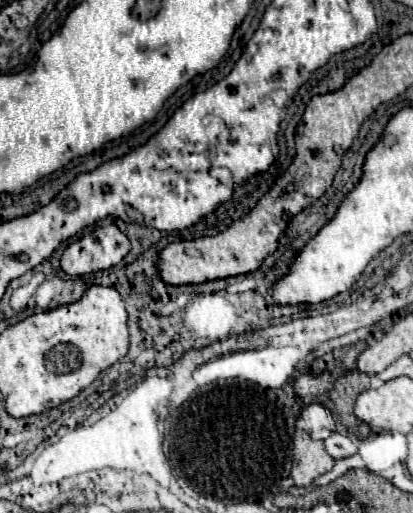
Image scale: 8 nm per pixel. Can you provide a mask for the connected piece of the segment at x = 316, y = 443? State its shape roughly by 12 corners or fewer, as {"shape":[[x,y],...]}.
{"shape":[[305,430],[293,436],[295,486],[309,486],[335,460]]}

